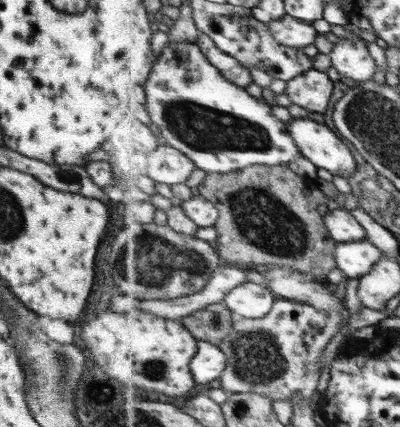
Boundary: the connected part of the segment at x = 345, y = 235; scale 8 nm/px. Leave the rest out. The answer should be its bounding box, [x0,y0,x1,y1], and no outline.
[326,207,367,243]

